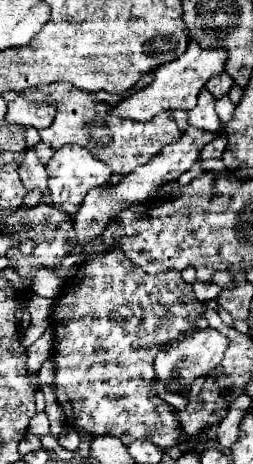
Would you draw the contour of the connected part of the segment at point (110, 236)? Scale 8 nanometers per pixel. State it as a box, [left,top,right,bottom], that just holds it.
[52,222,204,448]

